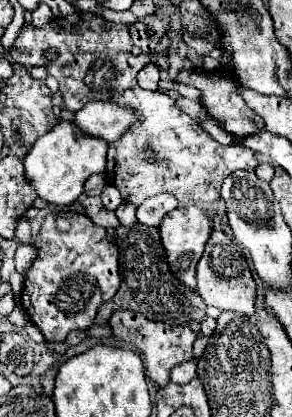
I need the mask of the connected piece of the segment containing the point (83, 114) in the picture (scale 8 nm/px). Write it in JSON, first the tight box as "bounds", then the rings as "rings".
{"bounds":[74,102,138,142],"rings":[[[88,102],[74,116],[74,124],[86,136],[104,138],[106,142],[118,140],[136,120],[138,116],[132,114],[132,110],[118,108],[112,102]]]}

